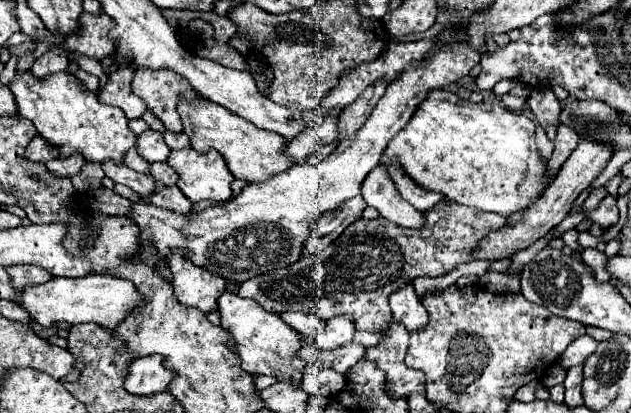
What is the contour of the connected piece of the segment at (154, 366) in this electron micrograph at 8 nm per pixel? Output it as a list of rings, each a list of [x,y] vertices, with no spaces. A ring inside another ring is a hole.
[[[149,355],[139,357],[129,365],[129,375],[125,379],[125,389],[133,395],[153,395],[167,389],[175,371],[163,365],[163,357]]]

